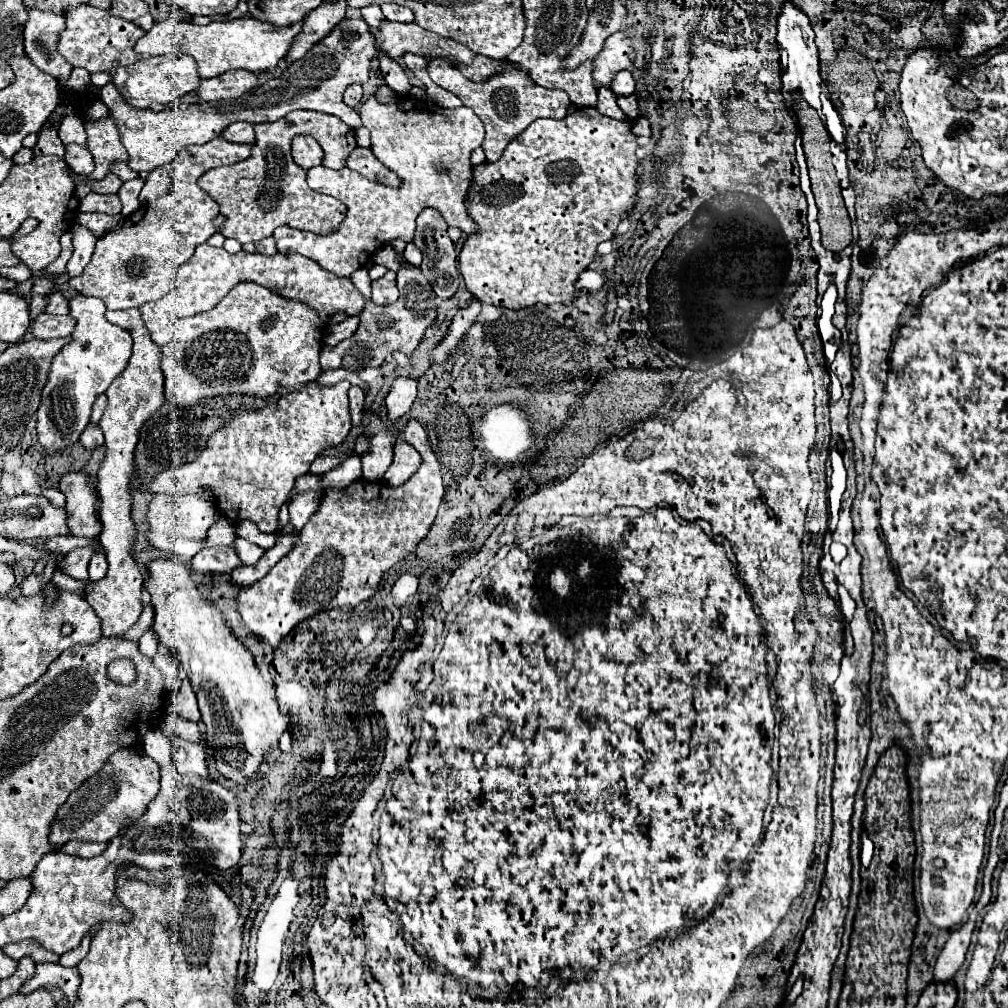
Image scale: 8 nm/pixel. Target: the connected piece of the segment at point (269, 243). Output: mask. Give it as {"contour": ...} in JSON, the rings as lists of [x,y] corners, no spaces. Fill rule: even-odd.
{"contour":[[[263,238],[263,240],[255,242],[255,244],[243,244],[243,250],[245,250],[245,252],[265,254],[265,256],[271,256],[271,254],[275,254],[275,252],[277,252],[273,238]]]}

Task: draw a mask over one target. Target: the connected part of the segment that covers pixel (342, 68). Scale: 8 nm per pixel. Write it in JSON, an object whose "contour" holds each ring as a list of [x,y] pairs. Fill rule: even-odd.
{"contour":[[[377,4],[363,6],[361,14],[363,14],[364,20],[345,18],[343,22],[339,22],[339,26],[335,26],[335,30],[327,38],[323,38],[323,42],[319,42],[309,54],[305,54],[303,60],[295,62],[279,78],[269,80],[267,84],[239,96],[237,100],[199,102],[199,104],[189,104],[183,110],[173,108],[173,110],[153,112],[153,110],[139,110],[139,108],[127,106],[123,102],[123,98],[119,96],[117,88],[111,86],[111,82],[105,84],[101,88],[101,100],[109,108],[113,120],[115,120],[115,126],[119,128],[121,142],[129,154],[127,166],[135,172],[153,170],[145,180],[145,186],[139,194],[139,202],[145,206],[145,204],[165,196],[171,190],[171,178],[169,178],[167,170],[159,168],[159,166],[169,164],[175,158],[175,154],[189,144],[205,144],[205,142],[217,138],[221,134],[221,130],[233,122],[239,122],[239,120],[251,122],[251,124],[275,122],[275,120],[283,118],[285,114],[289,114],[291,110],[303,108],[303,110],[317,110],[317,112],[333,114],[333,116],[341,118],[347,126],[359,128],[361,118],[351,106],[347,106],[343,102],[343,92],[347,86],[351,86],[355,82],[369,82],[369,68],[371,68],[373,58],[378,54],[369,27],[371,31],[377,30],[381,20],[385,19]]]}

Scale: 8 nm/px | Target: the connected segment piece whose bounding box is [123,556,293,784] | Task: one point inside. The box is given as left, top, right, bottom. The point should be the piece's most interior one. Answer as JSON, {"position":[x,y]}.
{"position":[233,696]}

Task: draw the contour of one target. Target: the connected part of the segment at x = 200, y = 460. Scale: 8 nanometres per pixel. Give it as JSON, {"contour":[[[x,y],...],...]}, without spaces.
{"contour":[[[339,382],[335,386],[317,386],[307,384],[301,390],[295,390],[287,396],[283,396],[279,402],[269,404],[261,410],[243,410],[219,432],[215,432],[207,440],[205,452],[197,456],[195,462],[181,464],[181,466],[169,466],[165,472],[157,474],[155,480],[149,484],[151,492],[165,492],[165,494],[197,494],[201,486],[211,486],[215,500],[219,500],[221,514],[229,518],[231,522],[239,522],[243,518],[249,518],[257,524],[261,532],[275,534],[279,530],[279,508],[287,500],[293,482],[297,476],[305,474],[311,466],[311,462],[317,458],[317,454],[327,446],[337,446],[345,440],[345,436],[351,430],[351,416],[349,416],[349,382]]]}

